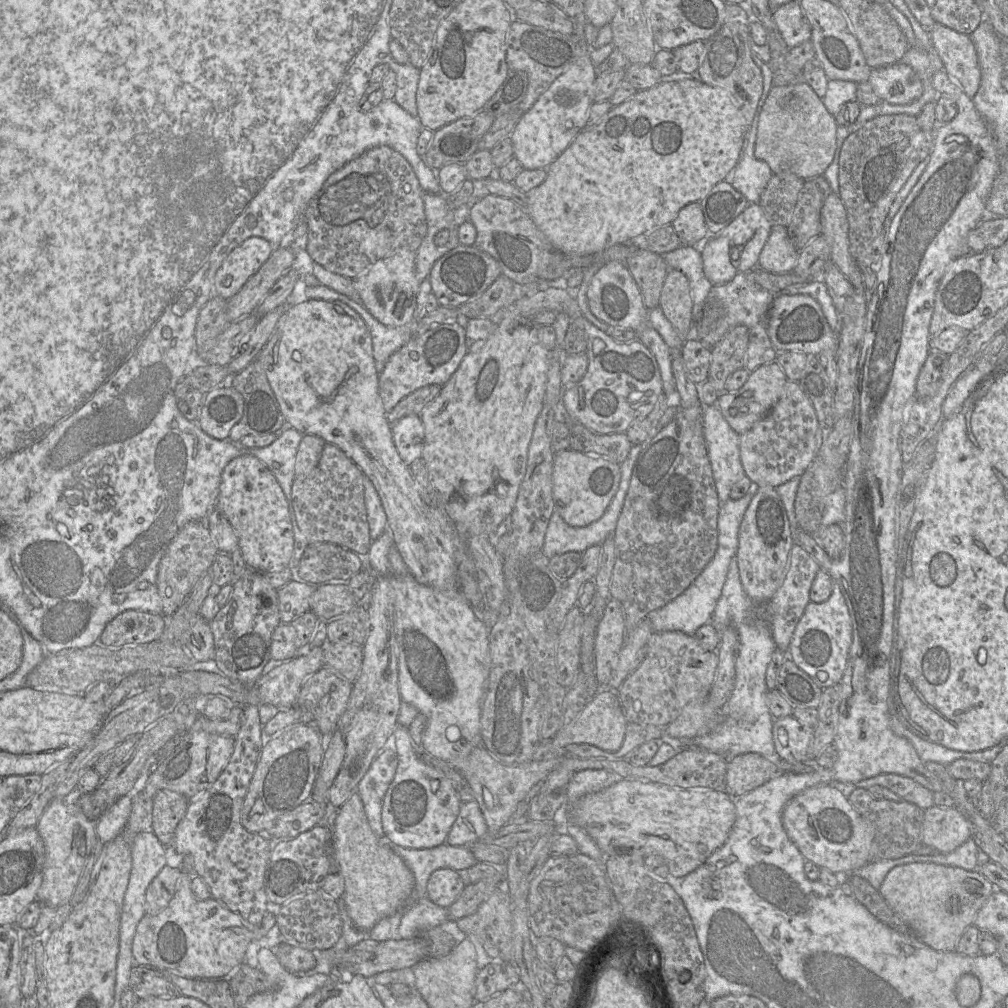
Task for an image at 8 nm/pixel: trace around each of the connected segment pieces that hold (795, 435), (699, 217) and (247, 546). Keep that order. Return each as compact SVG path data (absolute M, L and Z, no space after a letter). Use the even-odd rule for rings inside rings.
M787 380L784 391L771 410L741 435L741 462L755 487L778 486L800 478L820 449L821 429L816 412L798 382Z
M700 202L683 207L672 226L682 246L699 247L709 236Z
M244 454L228 462L221 474L217 506L233 527L249 567L270 571L288 566L294 547L289 504L276 477L262 461Z

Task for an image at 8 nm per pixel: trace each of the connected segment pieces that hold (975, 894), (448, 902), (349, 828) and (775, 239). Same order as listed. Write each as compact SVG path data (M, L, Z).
M916 862L892 868L879 892L920 941L938 951L956 951L963 932L973 925L978 911L994 890L994 885L977 870Z
M451 868L434 871L427 884L427 897L436 905L448 909L458 898L466 882L462 874Z
M358 792L340 807L333 827L334 860L337 863L338 872L345 880L345 892L343 899L347 906L350 918L355 926L368 932L380 920L394 914L399 909L406 909L406 901L411 896L415 887L413 873L407 867L403 859L385 843L387 837L379 838L371 829L365 814L363 802Z
M774 226L760 254L758 267L773 274L793 273L799 252L789 238L787 227Z

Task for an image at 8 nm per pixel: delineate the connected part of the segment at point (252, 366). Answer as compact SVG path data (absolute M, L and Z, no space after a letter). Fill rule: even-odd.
M258 360L252 361L245 369L232 375L230 382L244 399L244 413L240 421L234 425L229 433L232 443L248 435L268 435L277 432L286 422L279 402L270 386L266 373Z

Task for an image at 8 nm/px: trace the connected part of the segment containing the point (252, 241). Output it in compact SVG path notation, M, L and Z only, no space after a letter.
M251 237L223 261L214 278L216 296L230 299L268 260L275 246L261 237Z

